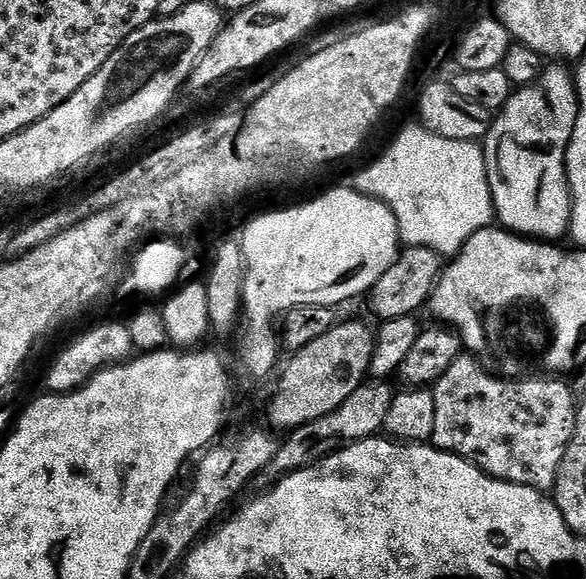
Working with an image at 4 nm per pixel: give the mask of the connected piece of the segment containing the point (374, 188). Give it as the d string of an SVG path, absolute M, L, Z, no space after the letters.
M421 124L404 127L398 139L378 159L367 170L359 172L356 189L370 198L377 198L393 212L398 237L406 246L423 246L443 256L457 255L473 234L487 229L496 218L483 147L478 142L441 138Z

